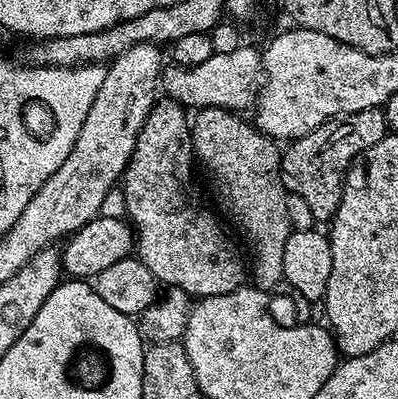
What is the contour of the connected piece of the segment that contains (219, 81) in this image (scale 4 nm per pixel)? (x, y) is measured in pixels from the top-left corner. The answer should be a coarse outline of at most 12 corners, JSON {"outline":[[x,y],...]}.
{"outline":[[261,52],[168,63],[161,88],[187,110],[250,109]]}

